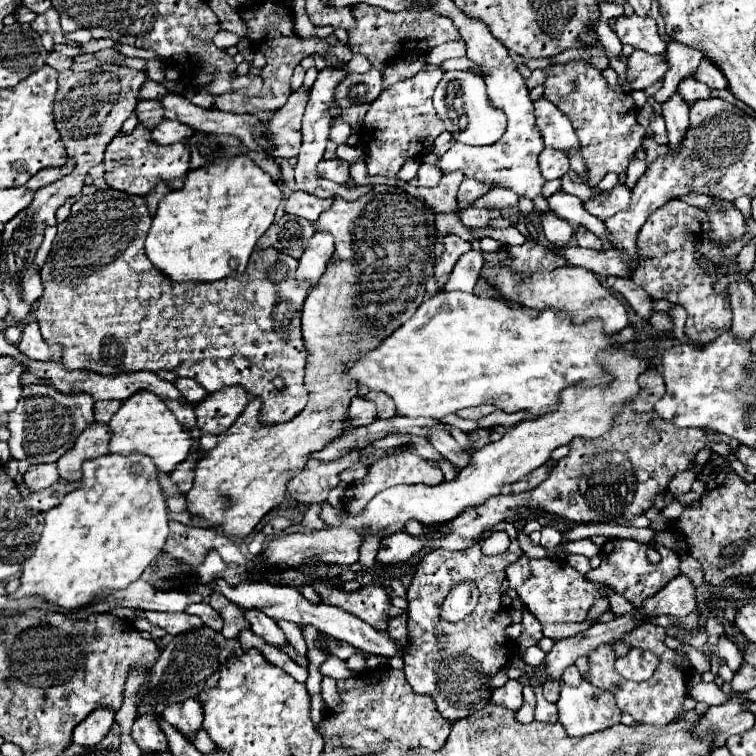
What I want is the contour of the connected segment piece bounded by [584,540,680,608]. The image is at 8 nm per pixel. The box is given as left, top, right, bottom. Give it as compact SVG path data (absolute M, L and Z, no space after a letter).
M608 540L602 548L600 548L600 558L602 558L602 564L596 568L596 570L590 570L588 574L588 580L590 582L596 582L596 584L608 584L614 588L614 592L622 594L630 604L634 604L636 608L650 596L654 596L658 590L662 590L672 578L676 578L676 574L680 574L680 556L674 552L674 550L668 550L660 544L654 544L656 552L660 554L660 562L658 564L652 564L646 556L646 550L648 550L648 544L640 544L640 542L634 542L634 540Z

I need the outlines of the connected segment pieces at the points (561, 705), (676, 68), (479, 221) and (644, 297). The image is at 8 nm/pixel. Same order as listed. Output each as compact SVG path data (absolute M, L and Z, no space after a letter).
M582 680L580 688L570 688L562 682L562 690L560 690L560 700L556 702L558 706L558 714L560 714L560 722L566 728L566 732L570 736L586 736L592 732L600 732L608 726L614 726L620 722L620 708L616 706L616 700L610 692L604 692L596 686L592 686L590 682Z
M672 40L666 48L666 60L670 64L670 70L668 74L664 76L664 86L654 94L654 100L658 104L664 104L668 102L668 98L672 98L672 94L676 92L678 84L688 78L688 76L694 76L696 72L696 66L700 64L700 60L704 58L704 54L700 50L694 50L694 48L688 48L676 40Z
M466 208L460 212L460 220L464 226L468 228L476 228L476 226L488 226L488 222L492 218L498 218L500 210L486 210L486 208Z
M608 276L608 278L606 278L606 284L608 284L612 290L620 292L620 294L626 298L626 302L632 306L632 310L634 310L642 320L650 320L650 316L652 316L652 312L654 312L654 308L652 308L652 298L650 298L640 286L636 286L630 278L614 278L614 276Z

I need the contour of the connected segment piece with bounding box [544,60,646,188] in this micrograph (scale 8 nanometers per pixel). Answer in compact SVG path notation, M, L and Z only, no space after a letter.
M578 60L546 68L544 98L556 104L558 110L572 122L580 150L584 154L584 162L588 166L590 188L596 186L608 172L626 172L646 134L646 128L636 122L638 108L634 106L630 94L610 89L600 70L588 62Z

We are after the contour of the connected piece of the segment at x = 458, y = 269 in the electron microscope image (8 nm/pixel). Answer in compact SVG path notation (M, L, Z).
M470 250L468 254L460 256L460 260L456 262L456 266L446 282L446 290L472 292L478 276L480 276L482 264L484 264L484 252L482 250Z

